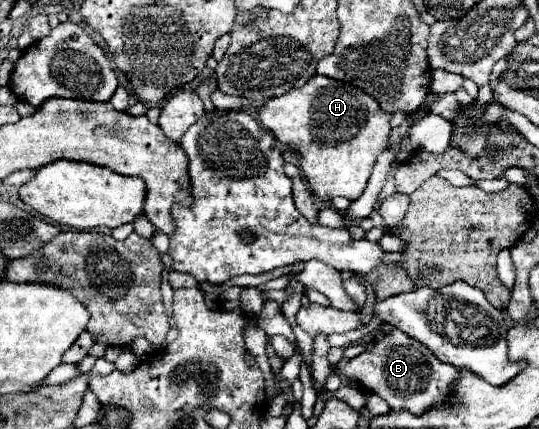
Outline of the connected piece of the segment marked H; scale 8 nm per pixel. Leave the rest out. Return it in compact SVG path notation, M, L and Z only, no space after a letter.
M313 76L305 86L267 100L259 110L259 120L297 154L309 190L323 202L335 196L349 200L361 196L377 154L385 148L391 132L391 114L381 112L369 94L327 76Z

